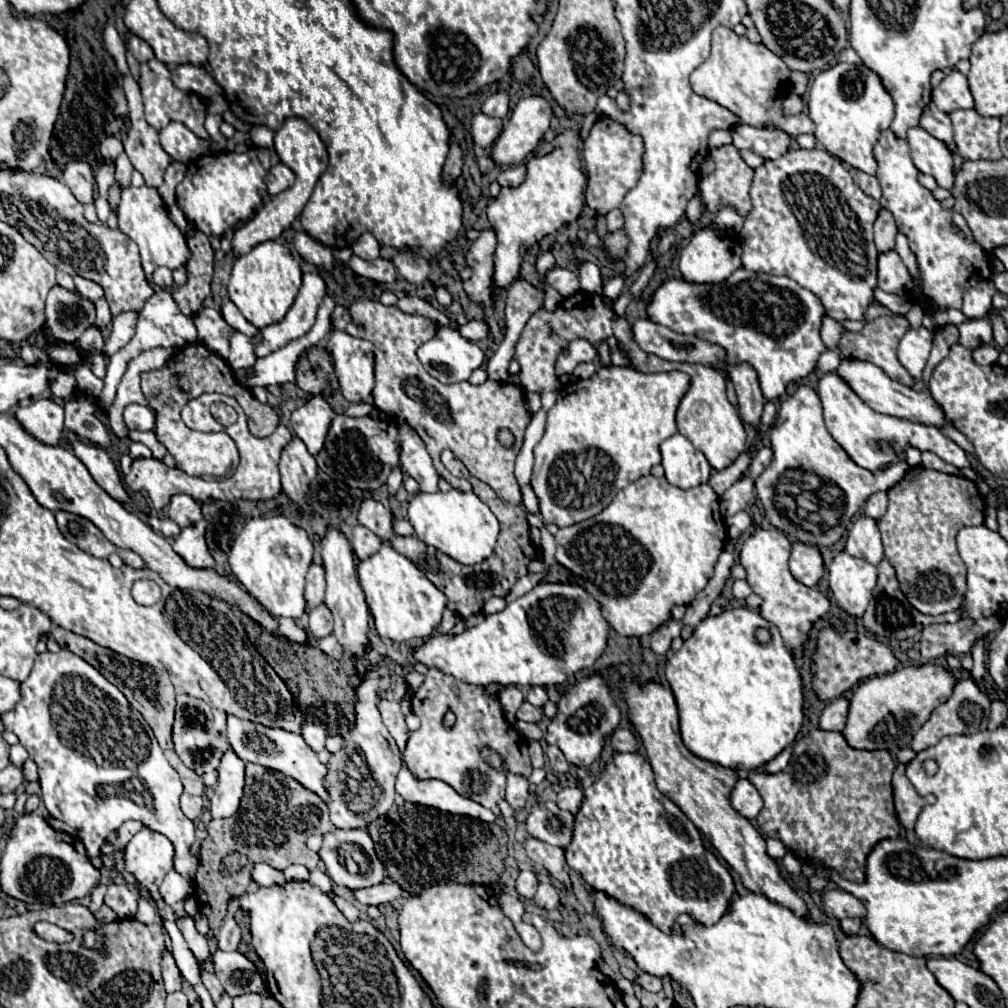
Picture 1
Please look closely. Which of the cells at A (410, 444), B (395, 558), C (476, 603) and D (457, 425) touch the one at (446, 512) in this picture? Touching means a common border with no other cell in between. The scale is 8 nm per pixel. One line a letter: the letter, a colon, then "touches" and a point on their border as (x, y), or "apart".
A: touches (428, 492)
B: apart
C: touches (449, 555)
D: touches (462, 491)

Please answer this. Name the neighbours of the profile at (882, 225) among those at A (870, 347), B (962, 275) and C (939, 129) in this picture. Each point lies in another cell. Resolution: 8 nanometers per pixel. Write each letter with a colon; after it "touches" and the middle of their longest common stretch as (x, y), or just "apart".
A: apart
B: touches (893, 218)
C: apart

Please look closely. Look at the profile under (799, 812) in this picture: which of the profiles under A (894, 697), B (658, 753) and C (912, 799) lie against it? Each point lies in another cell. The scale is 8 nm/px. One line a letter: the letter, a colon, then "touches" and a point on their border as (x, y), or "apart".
A: touches (864, 749)
B: touches (759, 830)
C: touches (893, 798)

